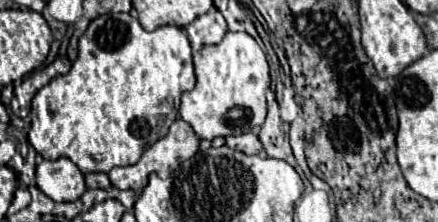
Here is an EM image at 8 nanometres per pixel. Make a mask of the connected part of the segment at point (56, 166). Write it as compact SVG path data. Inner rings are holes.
M65 157L37 165L37 187L57 203L81 199L87 189L79 167Z

